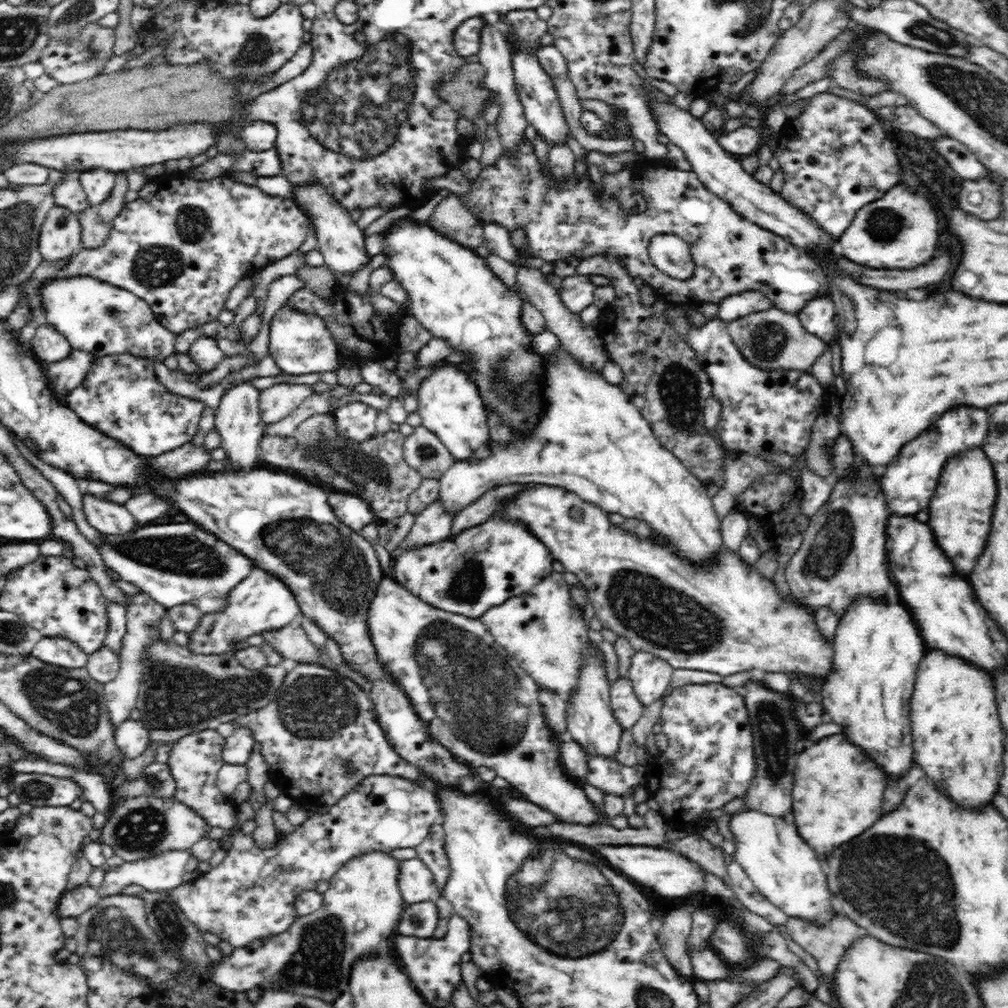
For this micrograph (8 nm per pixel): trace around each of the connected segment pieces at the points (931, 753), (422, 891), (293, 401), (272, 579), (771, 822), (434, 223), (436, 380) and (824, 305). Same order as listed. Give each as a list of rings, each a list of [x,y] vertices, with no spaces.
[[[930,650],[917,666],[915,678],[916,686],[909,706],[914,761],[922,767],[924,774],[940,778],[956,798],[972,798],[972,802],[976,802],[976,798],[988,798],[988,794],[998,792],[1004,769],[1004,731],[992,675],[959,656],[950,656],[943,650]]]
[[[418,858],[403,860],[400,864],[399,889],[406,905],[434,900],[438,887],[428,865]]]
[[[276,383],[259,392],[260,416],[262,423],[280,422],[305,398],[314,394],[312,385]]]
[[[254,567],[250,574],[231,591],[228,605],[220,613],[203,614],[197,630],[188,634],[188,651],[193,654],[234,655],[234,645],[252,634],[264,634],[265,630],[282,630],[301,613],[300,604],[290,587],[276,574]]]
[[[744,810],[731,816],[728,822],[729,832],[735,843],[733,858],[741,864],[746,874],[752,880],[759,892],[774,906],[783,910],[789,917],[800,917],[821,925],[829,921],[837,912],[832,907],[832,896],[827,885],[827,875],[823,862],[810,843],[800,837],[794,824],[788,824],[786,818],[776,818],[774,815],[758,810]]]
[[[448,195],[434,208],[427,226],[442,233],[448,239],[476,249],[484,240],[483,224],[462,205],[457,195]]]
[[[443,363],[434,368],[430,376],[420,382],[417,391],[417,412],[422,425],[436,434],[454,460],[464,458],[484,458],[491,453],[487,412],[480,395],[479,386],[468,373],[456,364]]]
[[[818,295],[809,300],[797,314],[803,327],[827,344],[837,341],[839,325],[836,325],[835,304],[828,295]]]

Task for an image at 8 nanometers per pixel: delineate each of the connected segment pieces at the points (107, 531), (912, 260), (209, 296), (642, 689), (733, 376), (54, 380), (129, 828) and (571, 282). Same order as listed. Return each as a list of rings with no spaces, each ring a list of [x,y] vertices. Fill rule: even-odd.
[[[92,494],[82,496],[84,514],[88,524],[104,535],[128,534],[139,523],[120,503]]]
[[[897,183],[856,212],[837,240],[838,253],[872,269],[913,269],[929,263],[940,240],[940,220],[929,202],[914,188]]]
[[[185,174],[151,180],[134,202],[124,204],[112,227],[104,246],[74,254],[58,271],[59,278],[92,275],[111,286],[125,288],[143,298],[160,324],[176,335],[220,318],[223,304],[240,280],[249,279],[265,266],[298,251],[310,232],[305,214],[293,200],[265,194],[257,186],[232,181],[227,175],[195,180]]]
[[[637,650],[629,666],[629,680],[644,708],[661,698],[672,680],[674,672],[668,662],[651,652]]]
[[[688,305],[668,308],[676,332],[683,334],[695,352],[695,361],[709,376],[711,396],[719,400],[721,413],[714,431],[721,446],[729,452],[749,454],[764,459],[764,452],[785,452],[790,456],[805,454],[818,416],[810,408],[820,408],[824,388],[816,377],[800,369],[760,369],[748,362],[730,336],[727,324],[713,318],[704,326],[686,323]]]
[[[72,349],[62,360],[48,363],[46,374],[54,393],[65,401],[64,396],[74,387],[80,386],[94,361],[94,355],[90,351]]]
[[[147,794],[124,798],[122,802],[116,803],[101,828],[98,842],[108,844],[113,848],[114,854],[124,861],[132,862],[169,850],[190,850],[198,839],[206,836],[206,824],[202,815],[196,813],[192,806],[184,805],[175,795],[162,799],[154,794]]]
[[[589,275],[568,276],[563,278],[560,298],[570,312],[578,315],[584,308],[594,302],[594,291],[597,286],[592,284]]]

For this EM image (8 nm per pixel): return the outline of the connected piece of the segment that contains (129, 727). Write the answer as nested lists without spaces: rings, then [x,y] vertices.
[[[125,720],[114,733],[116,746],[124,759],[142,756],[151,742],[149,732],[140,720]]]

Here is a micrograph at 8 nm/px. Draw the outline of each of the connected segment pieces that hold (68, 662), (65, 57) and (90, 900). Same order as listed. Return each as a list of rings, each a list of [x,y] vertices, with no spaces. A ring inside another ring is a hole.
[[[62,636],[42,638],[34,646],[31,656],[64,668],[84,668],[88,662],[88,655],[78,647],[78,644]]]
[[[98,21],[89,22],[81,28],[79,37],[71,43],[62,43],[58,39],[50,39],[40,53],[39,63],[50,78],[58,84],[75,84],[91,79],[104,70],[116,42],[116,32],[112,27],[100,26]]]
[[[88,882],[74,887],[71,891],[63,894],[59,903],[60,918],[78,918],[86,910],[94,908],[101,900],[96,887],[88,885]]]

